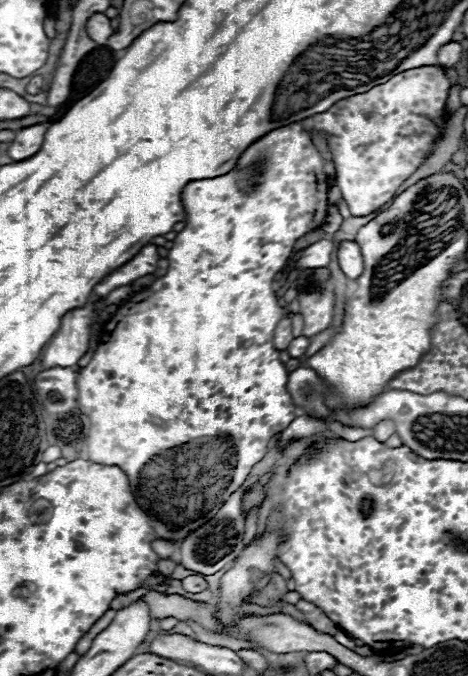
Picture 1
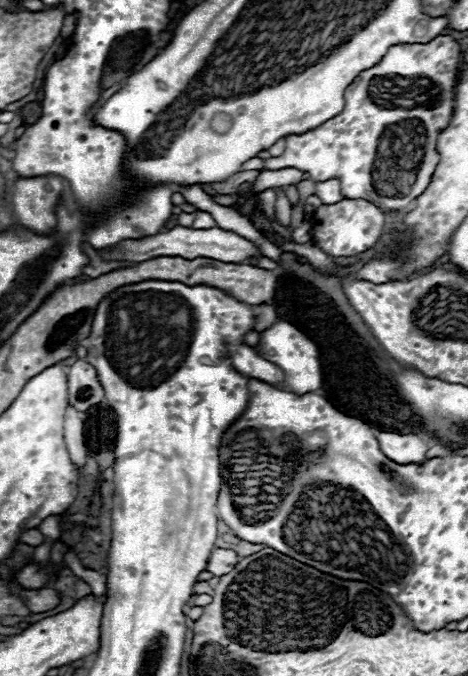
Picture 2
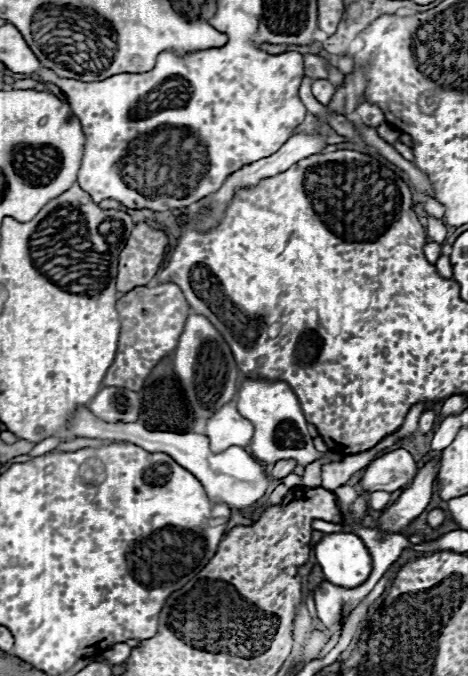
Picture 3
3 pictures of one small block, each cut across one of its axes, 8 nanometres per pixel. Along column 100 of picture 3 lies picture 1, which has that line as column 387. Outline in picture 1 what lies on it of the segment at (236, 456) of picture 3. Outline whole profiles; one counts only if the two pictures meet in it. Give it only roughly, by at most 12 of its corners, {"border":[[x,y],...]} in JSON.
{"border":[[384,420],[372,432],[378,442],[394,434],[394,422]]}

